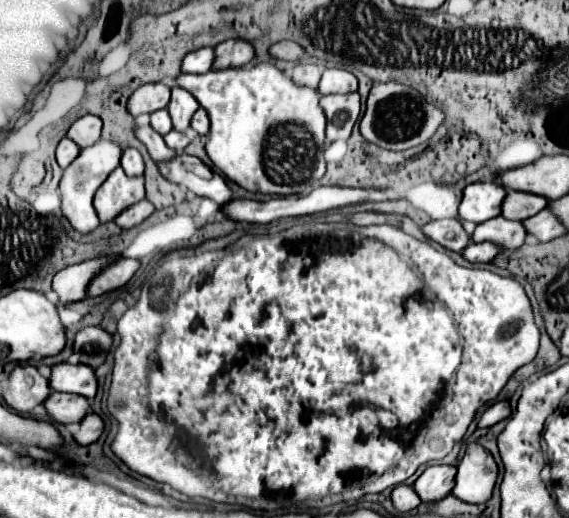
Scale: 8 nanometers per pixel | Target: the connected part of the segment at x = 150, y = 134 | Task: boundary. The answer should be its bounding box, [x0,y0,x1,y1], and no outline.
[135,123,175,161]

